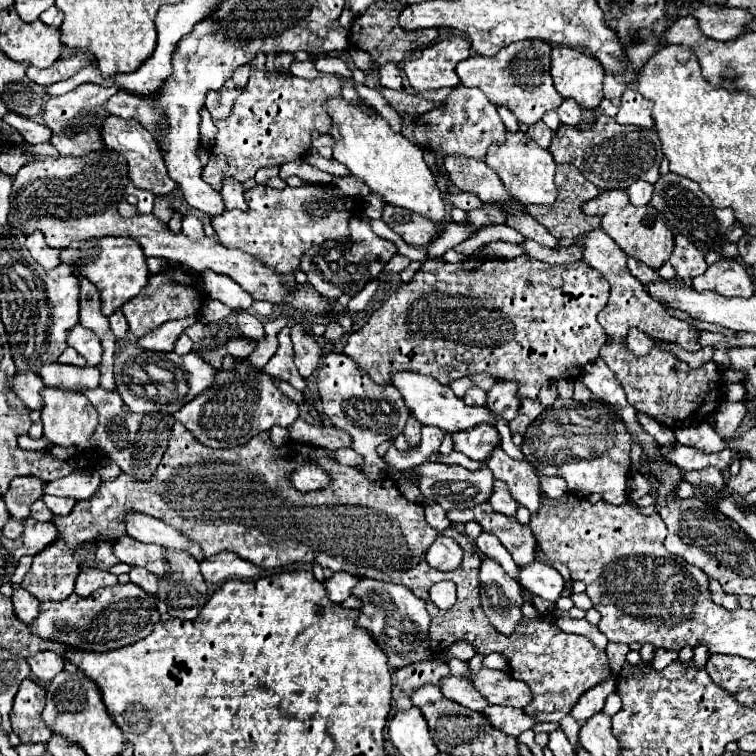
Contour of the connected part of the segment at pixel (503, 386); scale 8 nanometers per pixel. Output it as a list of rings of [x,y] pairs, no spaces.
[[[504,380],[496,382],[492,386],[492,390],[486,394],[486,406],[494,414],[502,416],[504,420],[512,420],[516,416],[518,406],[520,406],[520,402],[516,398],[516,384],[504,382]]]

